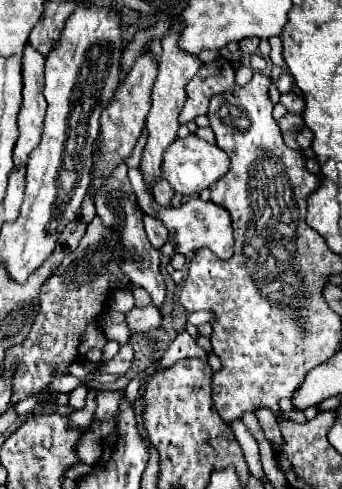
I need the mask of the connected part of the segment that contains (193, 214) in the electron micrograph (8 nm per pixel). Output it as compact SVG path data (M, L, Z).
M129 169L129 181L133 185L133 191L135 191L137 199L139 199L141 209L147 215L157 217L165 227L169 227L171 241L175 243L179 253L191 255L193 251L207 247L221 259L229 259L233 255L233 227L231 227L231 215L225 207L217 207L217 203L213 203L213 201L201 201L199 197L191 197L189 201L185 201L177 209L165 209L151 199L151 195L145 189L145 183L141 179L141 173L137 169Z

